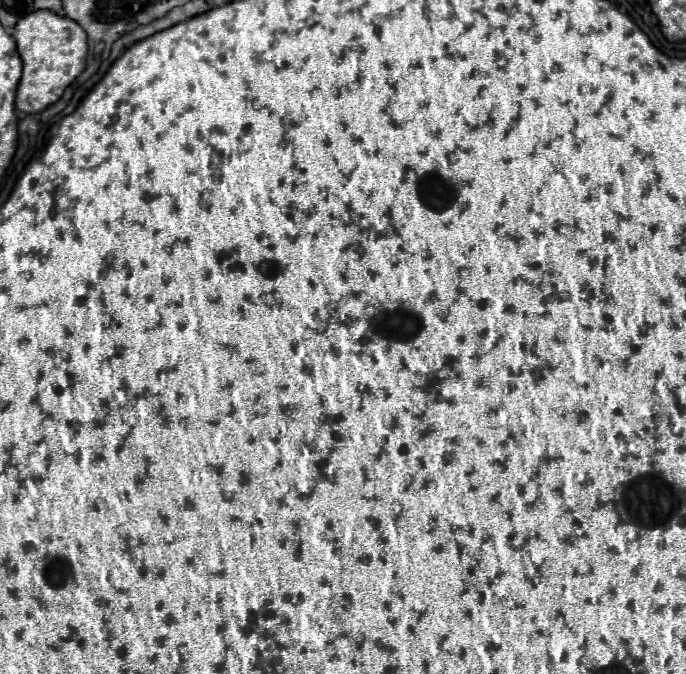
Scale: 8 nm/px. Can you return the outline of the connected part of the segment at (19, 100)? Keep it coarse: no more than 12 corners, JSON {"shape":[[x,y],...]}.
{"shape":[[38,9],[12,37],[16,109],[40,113],[84,71],[86,33]]}

